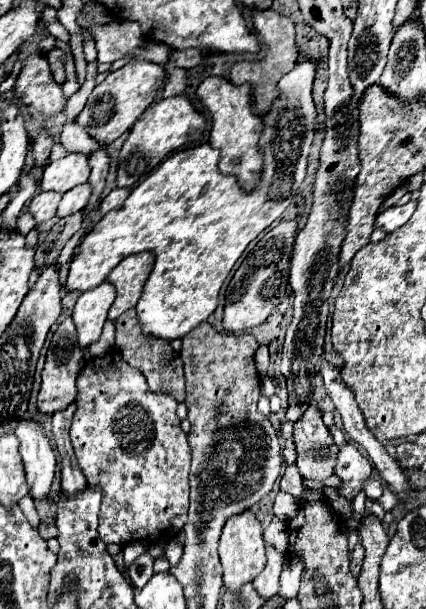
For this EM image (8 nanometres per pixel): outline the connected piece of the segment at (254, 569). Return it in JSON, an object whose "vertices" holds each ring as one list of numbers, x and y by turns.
{"vertices":[[244,510,236,516,232,516,222,530,220,538,220,560,224,568,224,588,230,592,238,592,246,582,252,582,266,564,266,546,262,538,262,524,256,520,256,516,250,510]]}

